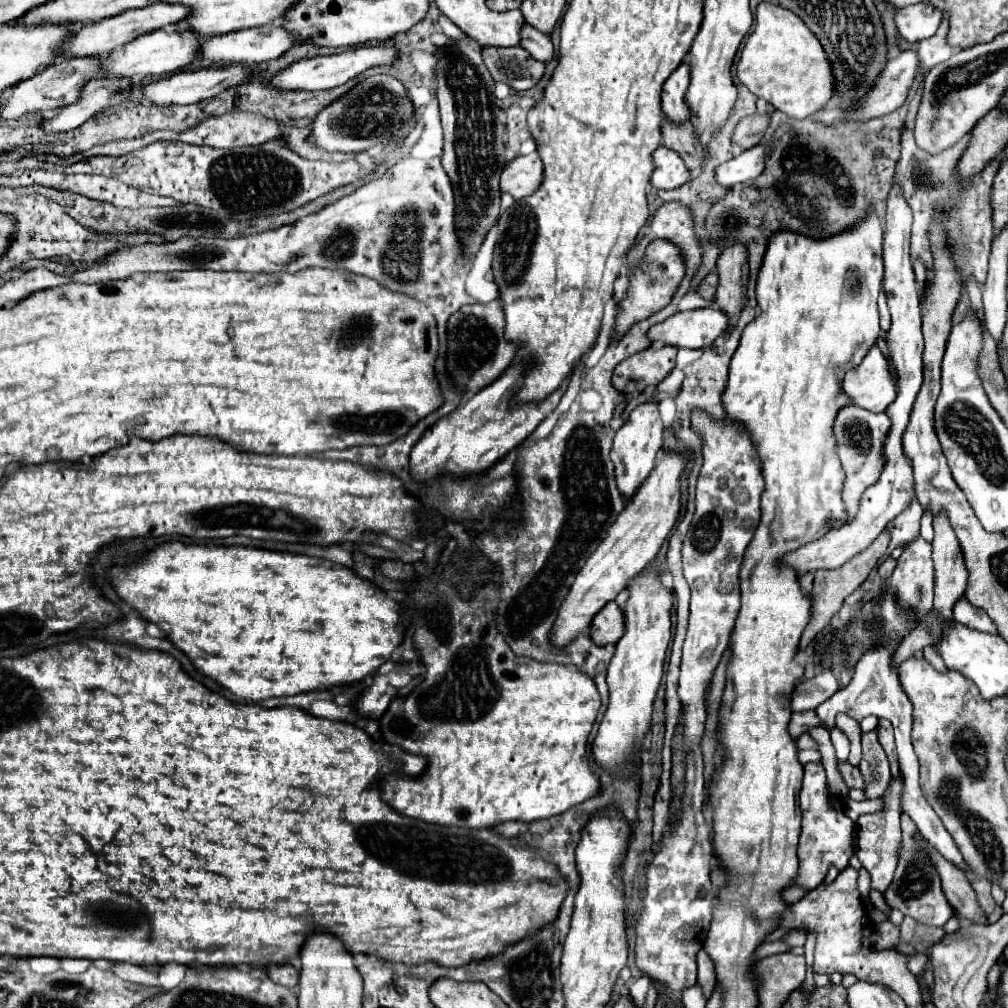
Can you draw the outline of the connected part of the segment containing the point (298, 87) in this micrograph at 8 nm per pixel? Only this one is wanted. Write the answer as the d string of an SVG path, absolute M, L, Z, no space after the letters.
M358 47L358 49L348 49L338 55L328 55L328 57L314 57L314 59L302 59L298 63L292 63L288 69L280 71L272 79L272 87L280 91L318 91L318 89L332 89L338 85L348 83L350 79L358 77L370 67L382 67L382 65L392 65L398 59L398 51L394 47Z

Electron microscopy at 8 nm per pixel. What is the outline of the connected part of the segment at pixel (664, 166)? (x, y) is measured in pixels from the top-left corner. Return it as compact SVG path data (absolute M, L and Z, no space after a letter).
M660 145L654 151L654 163L656 167L652 173L652 185L658 189L676 189L692 179L682 157L668 147Z

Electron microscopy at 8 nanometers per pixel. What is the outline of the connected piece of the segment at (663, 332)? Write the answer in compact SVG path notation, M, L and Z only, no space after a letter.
M704 307L704 309L694 309L694 311L680 311L666 321L654 325L650 329L650 339L662 341L666 345L676 345L676 347L688 347L688 349L702 349L704 345L712 345L720 335L728 331L728 317L724 311L718 307Z

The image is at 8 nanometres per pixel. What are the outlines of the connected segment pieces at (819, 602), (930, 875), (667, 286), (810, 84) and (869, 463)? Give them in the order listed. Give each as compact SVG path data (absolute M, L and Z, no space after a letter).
M886 529L886 531L882 531L882 533L878 535L878 539L876 539L868 549L864 549L860 555L852 557L852 559L850 559L848 563L844 563L842 567L838 567L838 569L828 569L828 573L824 573L826 569L820 569L820 571L814 573L814 595L812 595L814 615L812 615L808 627L806 627L804 633L802 633L800 651L804 651L804 647L830 623L830 619L840 611L842 601L844 601L854 589L858 589L858 587L866 581L866 577L870 575L870 571L872 571L872 569L878 565L878 561L886 555L888 543L890 543L890 533L888 533L888 529Z
M902 815L902 833L904 833L902 849L906 849L906 851L902 851L902 859L898 861L894 881L890 883L890 887L886 891L886 903L892 909L900 909L904 915L910 915L920 923L942 927L954 915L954 909L948 903L948 899L942 895L940 875L938 875L934 863L930 861L928 855L924 855L924 849L918 847L918 843L922 843L922 835L920 835L916 823L908 815Z
M654 239L646 247L642 261L644 263L638 263L634 267L634 271L628 275L628 291L624 293L622 301L618 303L616 323L614 323L614 331L612 331L614 339L622 339L622 335L626 335L626 331L630 331L630 327L634 323L640 323L640 321L648 319L650 315L658 313L660 309L664 309L672 301L672 295L676 293L678 285L684 279L686 263L684 263L682 249L666 239Z
M772 3L758 5L756 27L746 39L738 61L738 79L756 97L766 99L778 111L796 119L806 119L820 111L836 91L832 63L820 41L798 15Z
M850 405L846 411L838 413L838 419L834 423L834 435L838 439L838 457L842 461L842 467L846 471L846 487L844 487L844 503L846 511L850 513L850 519L858 511L858 503L862 493L874 485L880 479L880 473L884 469L884 441L890 431L890 419L886 413L870 413L862 407Z

